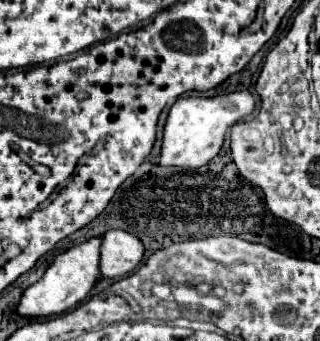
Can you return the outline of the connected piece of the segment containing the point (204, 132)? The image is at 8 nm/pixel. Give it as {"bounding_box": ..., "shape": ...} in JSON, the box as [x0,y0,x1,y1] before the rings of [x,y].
{"bounding_box":[161,90,255,168],"shape":[[[237,90],[231,94],[219,94],[213,98],[189,96],[179,98],[167,116],[165,134],[163,134],[163,148],[161,148],[161,166],[185,166],[185,168],[199,168],[213,160],[229,132],[229,128],[243,118],[251,116],[255,110],[255,98],[249,90]]]}

